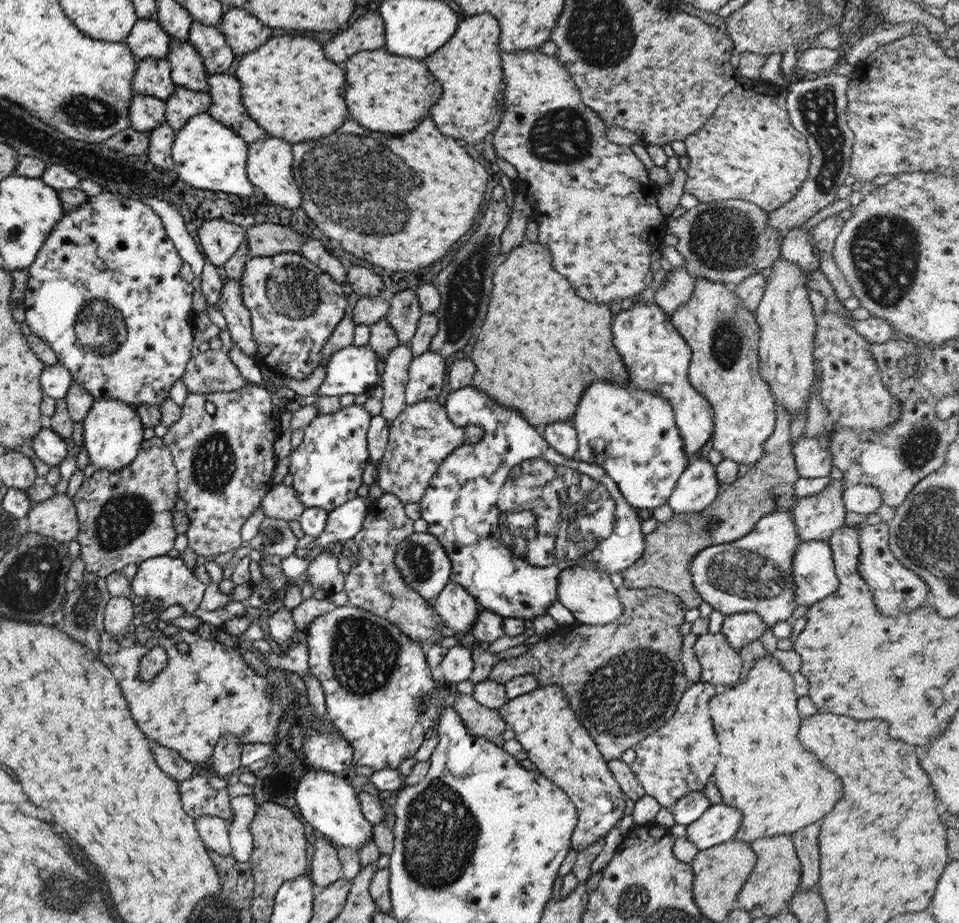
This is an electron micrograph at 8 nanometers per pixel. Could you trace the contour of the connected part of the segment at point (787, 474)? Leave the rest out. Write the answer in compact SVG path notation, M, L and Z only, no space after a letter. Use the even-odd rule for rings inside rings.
M774 405L774 429L764 442L762 457L742 473L735 481L723 485L713 502L697 513L674 513L667 522L659 522L656 529L644 535L641 557L620 572L623 585L631 589L654 587L680 598L684 610L696 608L702 598L695 593L689 575L691 558L706 546L723 544L741 538L767 513L791 510L795 496L792 486L798 479L789 439L789 415L783 405Z

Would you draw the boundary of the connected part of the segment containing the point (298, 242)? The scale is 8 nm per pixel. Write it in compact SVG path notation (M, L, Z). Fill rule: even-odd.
M262 223L253 227L244 228L245 241L247 241L248 260L253 257L260 257L283 252L297 253L304 243L304 235L289 230L288 227Z

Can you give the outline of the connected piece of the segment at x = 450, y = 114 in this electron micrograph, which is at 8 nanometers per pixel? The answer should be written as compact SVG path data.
M492 14L469 16L458 23L444 45L425 58L425 66L431 76L441 82L443 90L435 106L431 106L429 116L437 130L453 140L475 145L501 122L505 84L497 48L499 32L498 22Z

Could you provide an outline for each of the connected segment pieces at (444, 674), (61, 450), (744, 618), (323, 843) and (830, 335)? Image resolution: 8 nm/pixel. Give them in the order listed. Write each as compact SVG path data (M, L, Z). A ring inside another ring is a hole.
M461 643L448 649L434 672L446 682L457 683L468 680L471 670L473 661L470 646Z
M42 428L29 440L27 448L30 454L46 465L59 464L67 454L66 441L54 430Z
M742 612L724 616L720 633L735 650L757 639L766 625L759 619L758 614Z
M316 836L311 854L311 867L307 872L316 890L324 889L341 878L341 865L336 849L329 841Z
M824 306L823 313L817 315L814 314L814 317L815 334L812 342L812 358L813 361L814 359L819 361L818 366L820 367L821 381L819 381L819 389L817 392L819 392L819 398L821 398L821 402L825 405L825 408L828 410L827 422L831 424L831 433L840 431L841 429L849 428L877 431L878 433L880 433L883 429L886 429L887 425L890 425L892 422L895 422L897 418L899 418L899 411L901 410L901 407L898 403L898 400L891 396L888 393L886 387L883 386L883 383L880 379L880 375L877 371L877 367L875 367L875 361L870 357L870 354L868 353L868 348L866 348L866 346L869 343L867 342L867 340L861 337L861 335L857 334L853 327L849 327L849 325L847 325L847 321L845 321L845 319L851 318L849 315L844 315L841 313L829 313L829 311L826 311Z

